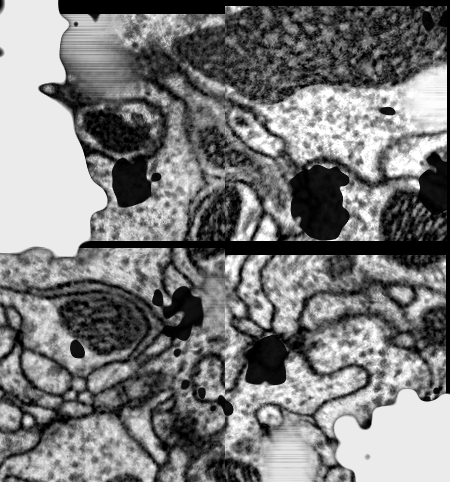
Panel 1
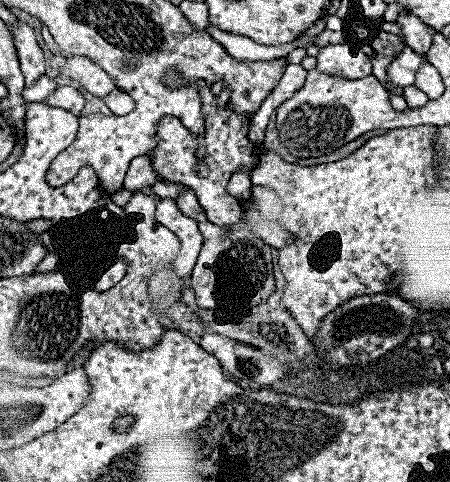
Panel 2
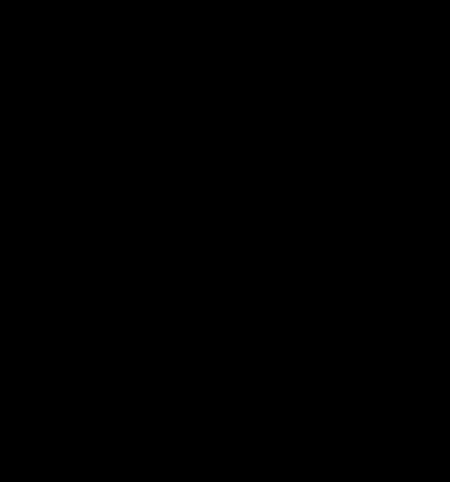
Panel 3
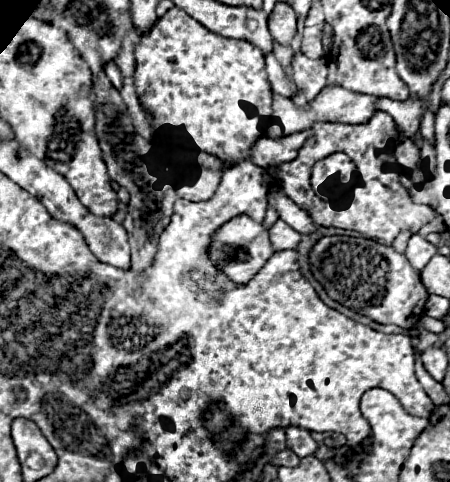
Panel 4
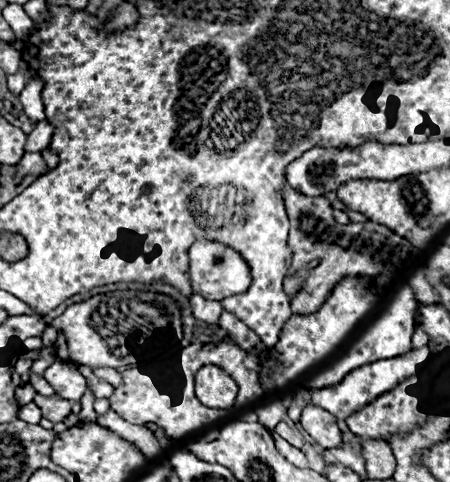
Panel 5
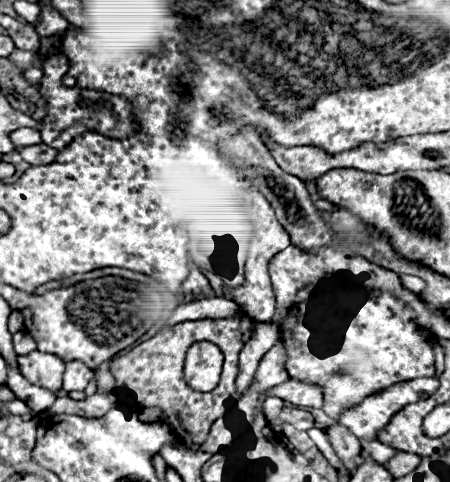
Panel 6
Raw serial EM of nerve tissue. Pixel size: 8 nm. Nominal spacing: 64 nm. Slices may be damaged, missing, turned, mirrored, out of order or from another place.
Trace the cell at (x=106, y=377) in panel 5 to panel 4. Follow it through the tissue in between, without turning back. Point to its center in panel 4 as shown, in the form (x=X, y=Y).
(x=400, y=242)

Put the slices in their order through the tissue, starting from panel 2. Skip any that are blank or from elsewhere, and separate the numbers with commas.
2, 1, 6, 4, 5

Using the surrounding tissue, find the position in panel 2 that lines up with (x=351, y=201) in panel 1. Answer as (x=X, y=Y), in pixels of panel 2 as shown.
(x=110, y=327)

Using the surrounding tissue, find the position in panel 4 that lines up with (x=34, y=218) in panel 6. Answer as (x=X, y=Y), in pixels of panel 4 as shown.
(x=345, y=386)

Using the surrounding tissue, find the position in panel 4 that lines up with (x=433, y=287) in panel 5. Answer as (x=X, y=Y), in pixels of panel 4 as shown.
(x=114, y=30)

